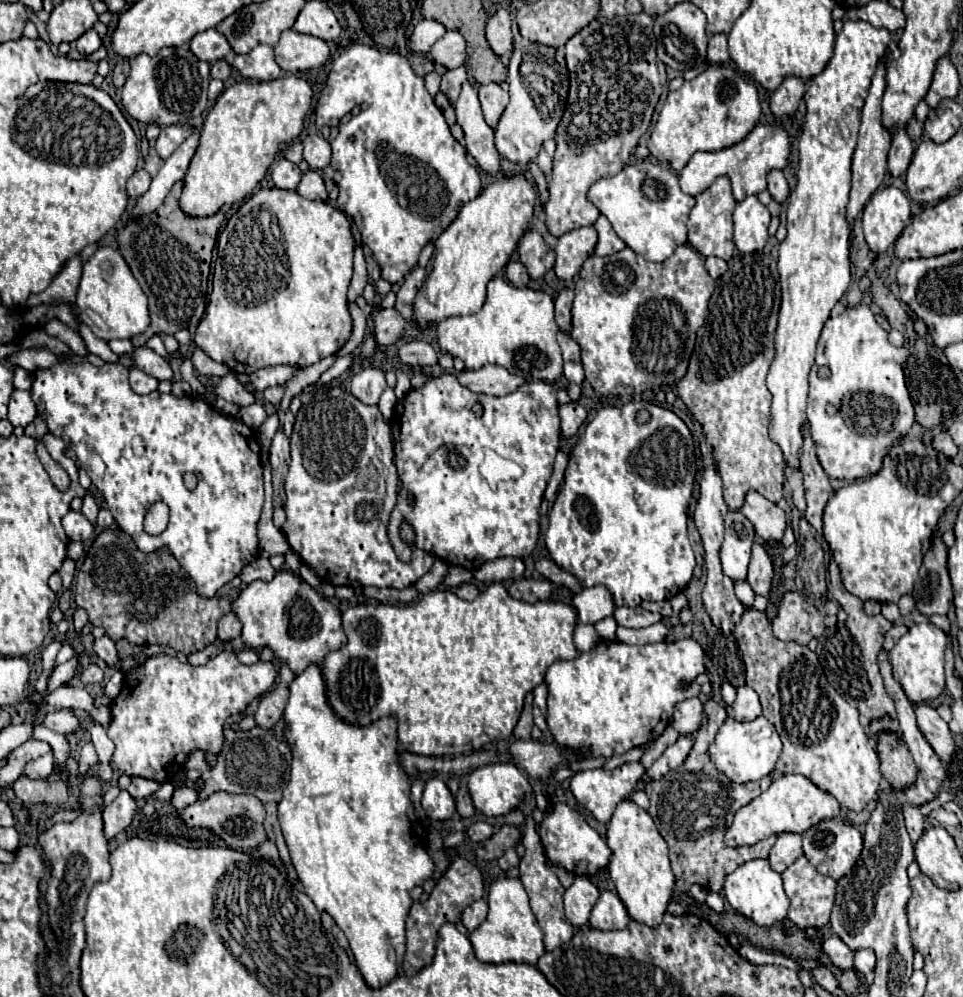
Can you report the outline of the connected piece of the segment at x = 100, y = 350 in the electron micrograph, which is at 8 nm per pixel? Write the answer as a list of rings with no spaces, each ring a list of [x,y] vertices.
[[[80,324],[80,326],[78,326],[78,334],[82,336],[82,340],[84,340],[88,352],[100,356],[104,362],[118,362],[118,360],[120,360],[118,354],[114,354],[104,340],[100,340],[98,336],[94,336],[92,330],[90,330],[86,324]]]

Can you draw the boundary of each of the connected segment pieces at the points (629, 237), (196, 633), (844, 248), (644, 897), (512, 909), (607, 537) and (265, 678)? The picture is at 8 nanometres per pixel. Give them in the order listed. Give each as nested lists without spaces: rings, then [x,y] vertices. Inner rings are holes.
[[[652,160],[628,164],[616,176],[598,180],[590,188],[588,200],[612,222],[626,246],[648,262],[664,262],[678,246],[686,244],[686,222],[696,204],[690,194],[680,190],[678,174]]]
[[[114,524],[102,530],[86,552],[86,560],[76,572],[74,598],[88,612],[90,622],[104,628],[106,636],[114,642],[124,638],[130,644],[170,646],[178,652],[192,654],[216,640],[216,624],[230,612],[238,590],[234,588],[230,592],[230,600],[202,598],[196,592],[194,580],[166,548],[146,554]]]
[[[864,20],[844,22],[842,32],[836,36],[832,60],[822,74],[810,80],[810,88],[804,94],[808,110],[798,144],[798,186],[788,200],[788,236],[780,244],[778,258],[782,306],[776,330],[776,358],[768,372],[768,390],[772,392],[770,438],[780,444],[790,466],[800,466],[800,426],[806,422],[808,372],[814,364],[816,342],[830,310],[850,284],[852,230],[844,216],[850,192],[850,166],[870,80],[890,40],[892,36],[886,28],[874,28]]]
[[[628,798],[616,806],[612,820],[608,822],[606,840],[614,852],[608,872],[630,918],[656,928],[662,922],[670,894],[674,890],[674,874],[670,870],[666,840],[660,836],[652,816]]]
[[[502,878],[492,882],[488,890],[488,918],[480,924],[478,930],[470,934],[470,942],[480,962],[504,964],[504,962],[526,962],[536,964],[544,954],[542,928],[536,922],[536,916],[530,910],[528,894],[518,878]]]
[[[628,402],[622,408],[600,408],[594,420],[586,426],[582,440],[572,448],[570,462],[564,474],[564,486],[554,500],[546,548],[550,558],[568,574],[576,576],[586,588],[602,584],[610,590],[616,606],[636,608],[642,600],[666,600],[676,596],[692,578],[694,552],[688,542],[688,506],[696,480],[694,442],[688,426],[666,408],[650,402]],[[646,408],[650,422],[638,424],[636,414]],[[592,558],[596,566],[584,570],[584,562]]]
[[[220,652],[210,658],[204,666],[182,664],[178,658],[168,654],[158,654],[146,658],[136,670],[126,674],[124,688],[120,696],[112,702],[112,724],[108,728],[108,736],[116,744],[114,764],[120,772],[128,776],[142,776],[156,782],[166,782],[176,768],[180,768],[186,760],[186,754],[200,748],[206,752],[220,752],[224,738],[224,722],[228,716],[242,712],[254,698],[262,696],[272,688],[276,680],[276,668],[272,662],[258,662],[252,666],[244,666],[238,662],[234,652]]]

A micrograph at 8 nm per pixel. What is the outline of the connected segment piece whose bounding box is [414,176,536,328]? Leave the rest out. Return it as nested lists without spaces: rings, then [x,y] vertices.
[[[510,176],[492,182],[474,200],[464,204],[456,220],[434,240],[432,268],[428,266],[426,282],[414,298],[414,322],[424,328],[438,324],[442,318],[474,314],[486,298],[486,284],[508,264],[516,242],[528,228],[534,212],[534,184],[524,176]]]

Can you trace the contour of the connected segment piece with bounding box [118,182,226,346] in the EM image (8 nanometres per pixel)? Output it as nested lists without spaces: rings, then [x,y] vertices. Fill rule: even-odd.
[[[176,182],[162,206],[138,220],[128,222],[118,232],[120,254],[128,262],[134,278],[148,296],[150,306],[150,328],[132,338],[134,346],[142,346],[152,334],[174,334],[182,328],[194,332],[204,310],[206,310],[206,292],[208,292],[208,272],[212,260],[212,248],[220,224],[226,220],[220,210],[208,218],[190,218],[178,208],[178,198],[182,192],[182,182]]]

